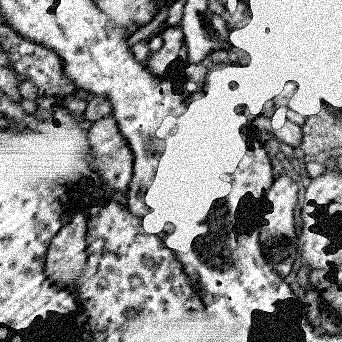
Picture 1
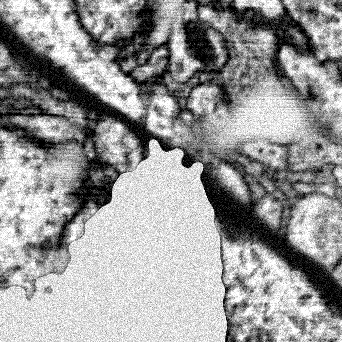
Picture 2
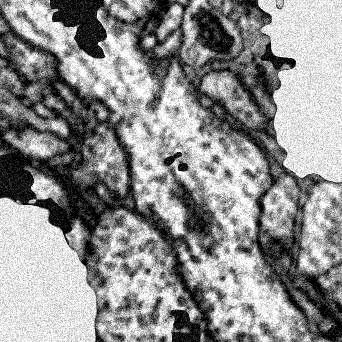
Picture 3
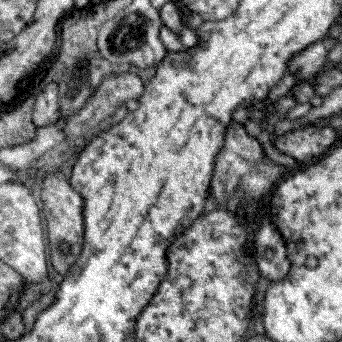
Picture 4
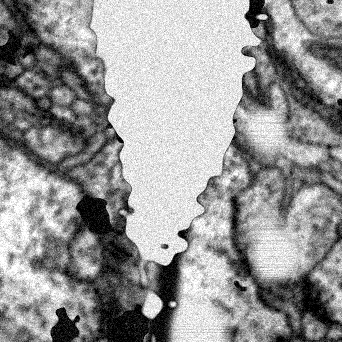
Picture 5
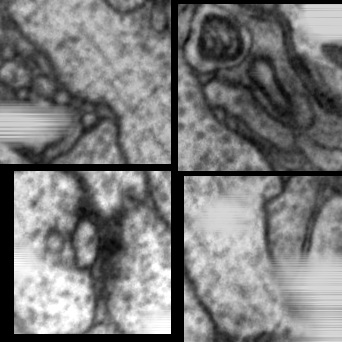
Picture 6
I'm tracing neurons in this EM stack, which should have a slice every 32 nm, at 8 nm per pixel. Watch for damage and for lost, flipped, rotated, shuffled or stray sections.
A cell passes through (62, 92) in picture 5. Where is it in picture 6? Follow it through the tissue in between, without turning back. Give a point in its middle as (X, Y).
(44, 88)

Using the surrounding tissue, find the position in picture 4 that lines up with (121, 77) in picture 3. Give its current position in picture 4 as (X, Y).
(220, 77)

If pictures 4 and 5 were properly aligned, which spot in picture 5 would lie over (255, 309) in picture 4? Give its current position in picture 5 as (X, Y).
(110, 312)

